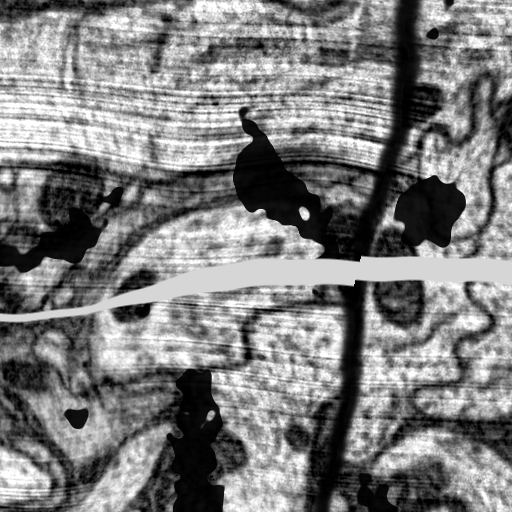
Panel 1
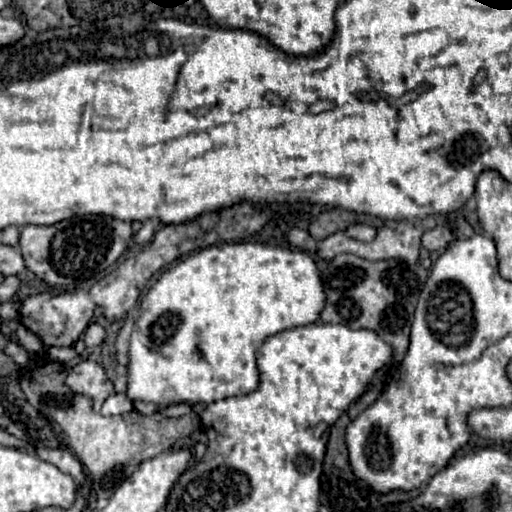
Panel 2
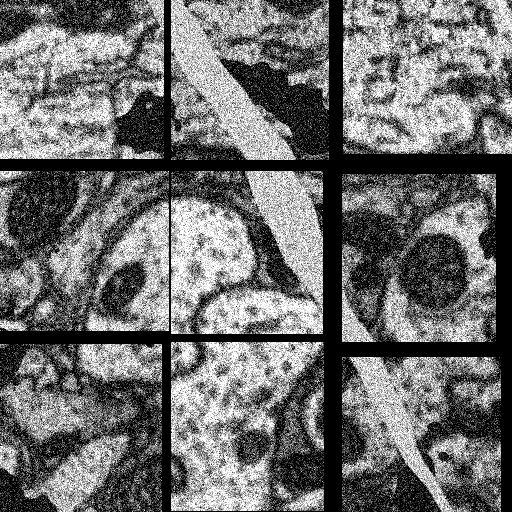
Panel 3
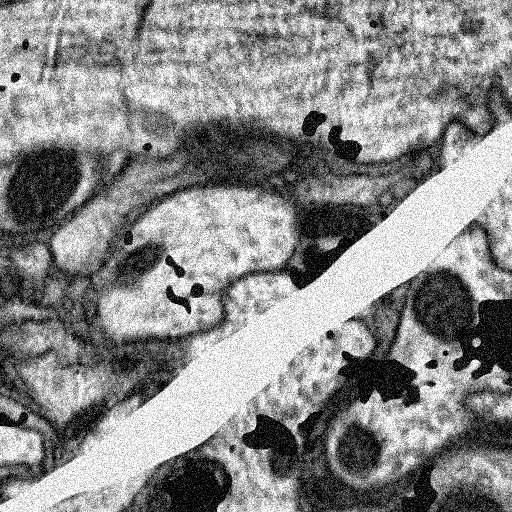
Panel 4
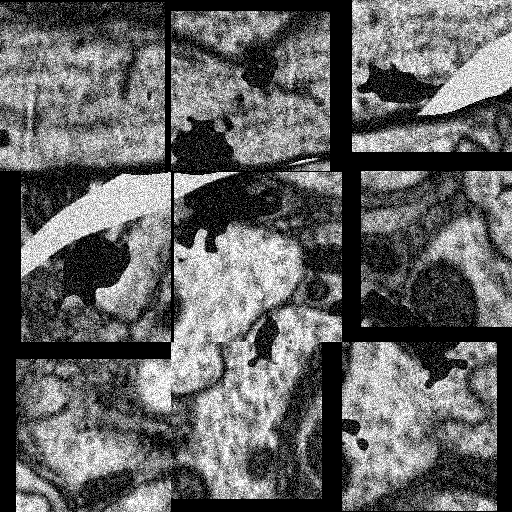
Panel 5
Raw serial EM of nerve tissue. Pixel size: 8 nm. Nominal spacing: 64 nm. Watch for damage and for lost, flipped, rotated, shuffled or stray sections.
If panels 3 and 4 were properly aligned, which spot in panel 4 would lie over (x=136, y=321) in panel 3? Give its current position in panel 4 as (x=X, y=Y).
(x=146, y=296)

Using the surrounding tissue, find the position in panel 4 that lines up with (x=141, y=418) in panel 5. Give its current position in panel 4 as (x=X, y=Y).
(x=112, y=344)

